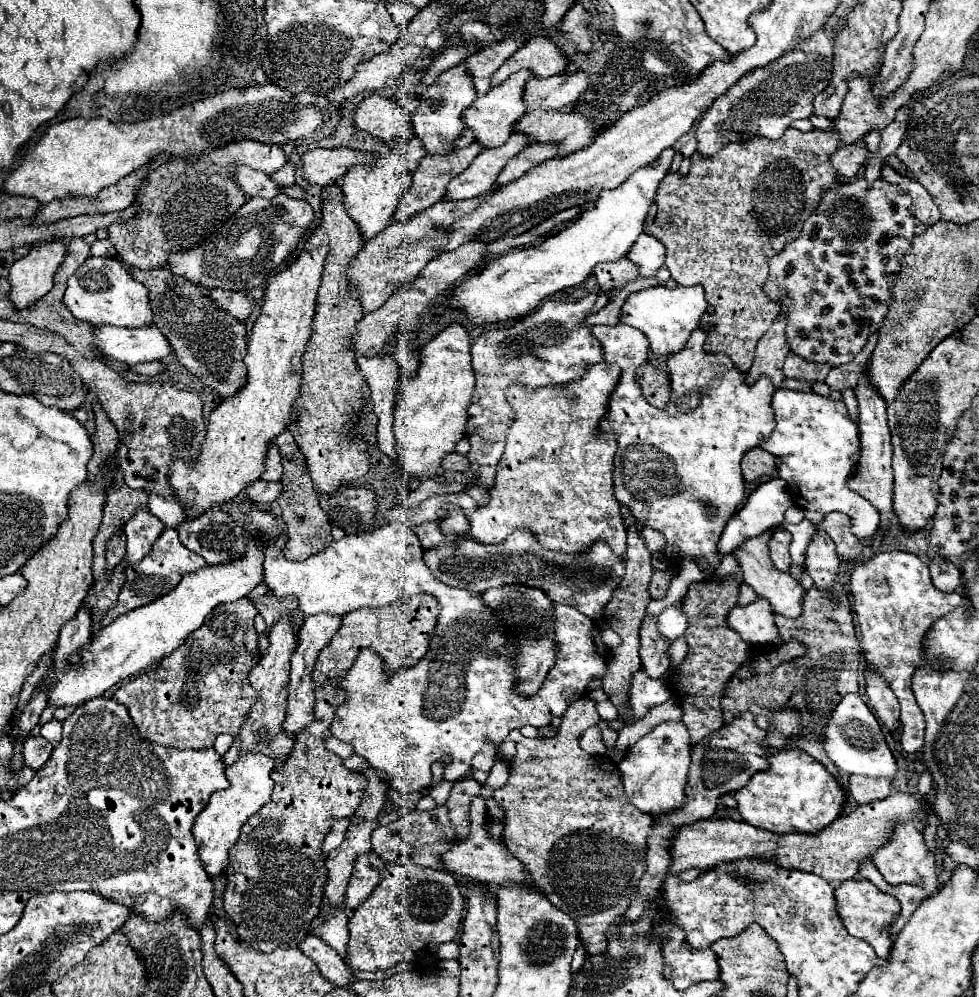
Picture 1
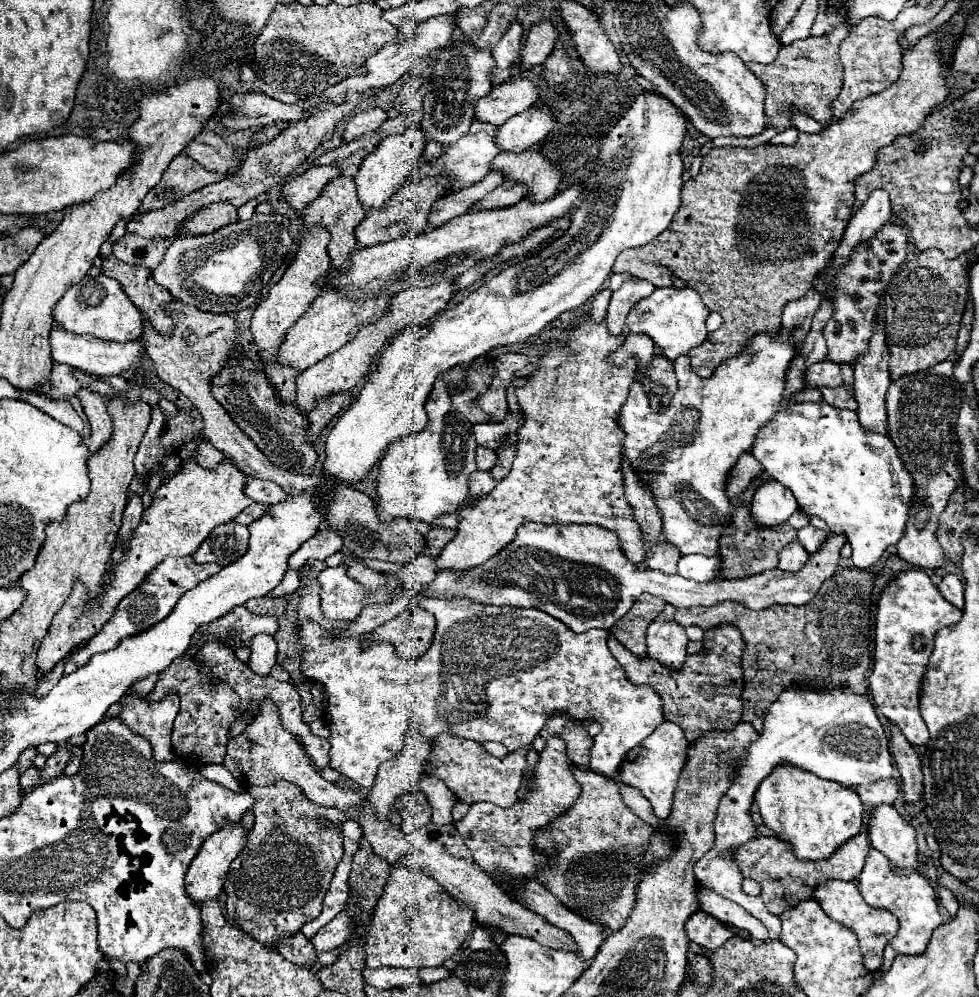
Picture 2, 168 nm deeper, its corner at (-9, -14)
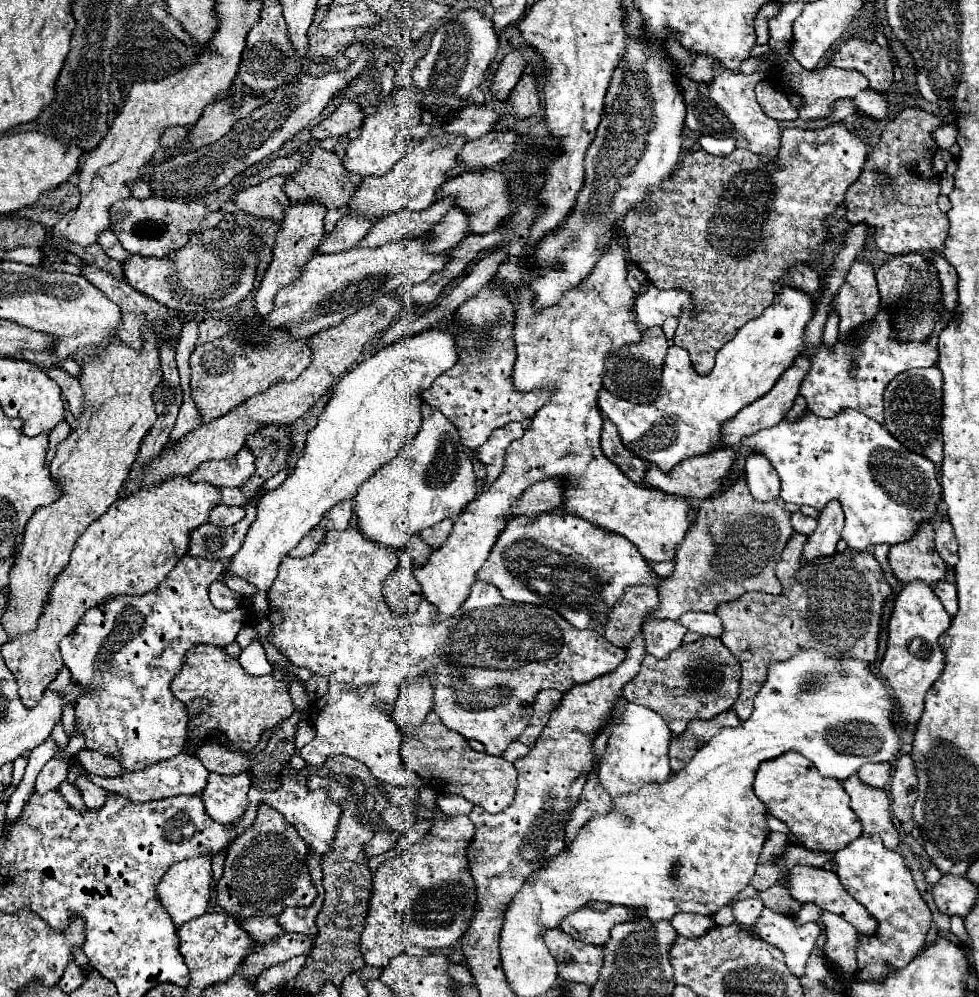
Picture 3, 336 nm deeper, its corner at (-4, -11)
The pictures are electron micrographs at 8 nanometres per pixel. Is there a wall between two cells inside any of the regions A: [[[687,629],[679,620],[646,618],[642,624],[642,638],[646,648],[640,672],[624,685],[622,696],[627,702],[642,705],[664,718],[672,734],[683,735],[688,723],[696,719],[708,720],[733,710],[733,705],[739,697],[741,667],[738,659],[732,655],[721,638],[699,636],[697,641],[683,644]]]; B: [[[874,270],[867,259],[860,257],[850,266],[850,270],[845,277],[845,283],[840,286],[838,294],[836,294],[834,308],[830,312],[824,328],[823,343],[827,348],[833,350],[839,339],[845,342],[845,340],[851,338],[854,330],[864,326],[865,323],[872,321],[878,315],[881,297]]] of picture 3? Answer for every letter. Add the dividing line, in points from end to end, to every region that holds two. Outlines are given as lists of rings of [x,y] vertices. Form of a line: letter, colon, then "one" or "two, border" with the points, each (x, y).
A: two, border (683, 644), (665, 658), (658, 658), (649, 653), (646, 654)
B: two, border (834, 309), (838, 316), (838, 336), (840, 338)

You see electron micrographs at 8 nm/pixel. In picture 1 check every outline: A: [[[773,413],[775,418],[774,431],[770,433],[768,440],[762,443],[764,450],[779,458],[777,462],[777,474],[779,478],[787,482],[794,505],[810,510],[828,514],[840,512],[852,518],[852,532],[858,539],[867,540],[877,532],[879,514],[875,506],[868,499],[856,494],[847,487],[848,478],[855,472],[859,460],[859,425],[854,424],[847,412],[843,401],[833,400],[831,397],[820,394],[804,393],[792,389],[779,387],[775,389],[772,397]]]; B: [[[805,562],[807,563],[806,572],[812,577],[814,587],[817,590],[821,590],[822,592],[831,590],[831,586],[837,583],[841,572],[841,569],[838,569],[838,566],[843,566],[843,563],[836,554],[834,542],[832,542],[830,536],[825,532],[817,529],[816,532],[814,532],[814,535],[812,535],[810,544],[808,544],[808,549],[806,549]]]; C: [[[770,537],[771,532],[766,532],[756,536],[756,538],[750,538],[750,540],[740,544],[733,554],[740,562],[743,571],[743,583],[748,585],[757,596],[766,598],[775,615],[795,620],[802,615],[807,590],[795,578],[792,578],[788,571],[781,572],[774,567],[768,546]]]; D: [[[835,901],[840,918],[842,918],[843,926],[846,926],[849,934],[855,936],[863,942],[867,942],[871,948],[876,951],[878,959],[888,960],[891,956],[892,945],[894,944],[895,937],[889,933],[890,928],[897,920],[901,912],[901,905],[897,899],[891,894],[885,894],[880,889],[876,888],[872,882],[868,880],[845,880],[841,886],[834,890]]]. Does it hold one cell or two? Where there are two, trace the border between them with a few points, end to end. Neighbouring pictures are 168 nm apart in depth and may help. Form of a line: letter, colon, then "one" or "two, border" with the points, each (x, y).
A: one
B: one
C: one
D: one

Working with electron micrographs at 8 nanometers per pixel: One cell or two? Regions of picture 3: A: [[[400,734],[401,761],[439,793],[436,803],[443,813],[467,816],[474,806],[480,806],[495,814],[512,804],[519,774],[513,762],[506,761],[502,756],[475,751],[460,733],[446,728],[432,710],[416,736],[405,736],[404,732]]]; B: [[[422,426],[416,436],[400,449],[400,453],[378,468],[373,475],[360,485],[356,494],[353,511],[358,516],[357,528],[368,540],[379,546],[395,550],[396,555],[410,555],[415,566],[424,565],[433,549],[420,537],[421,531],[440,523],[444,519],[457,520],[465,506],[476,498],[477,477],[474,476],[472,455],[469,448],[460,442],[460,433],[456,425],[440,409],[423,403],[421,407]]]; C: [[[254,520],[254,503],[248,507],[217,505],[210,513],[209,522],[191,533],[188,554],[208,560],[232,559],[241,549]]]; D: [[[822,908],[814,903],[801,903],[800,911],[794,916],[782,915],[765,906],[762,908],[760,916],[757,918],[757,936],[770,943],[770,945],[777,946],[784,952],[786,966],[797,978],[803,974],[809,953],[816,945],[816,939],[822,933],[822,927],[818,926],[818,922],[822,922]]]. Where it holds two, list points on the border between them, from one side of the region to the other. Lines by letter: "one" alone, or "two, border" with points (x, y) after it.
A: two, border (439, 794), (459, 794), (475, 805)
B: two, border (419, 534), (412, 534), (403, 546), (395, 550)
C: two, border (248, 507), (246, 513), (234, 524), (224, 526), (209, 523)
D: two, border (792, 917), (792, 920), (798, 926), (810, 921), (817, 922)

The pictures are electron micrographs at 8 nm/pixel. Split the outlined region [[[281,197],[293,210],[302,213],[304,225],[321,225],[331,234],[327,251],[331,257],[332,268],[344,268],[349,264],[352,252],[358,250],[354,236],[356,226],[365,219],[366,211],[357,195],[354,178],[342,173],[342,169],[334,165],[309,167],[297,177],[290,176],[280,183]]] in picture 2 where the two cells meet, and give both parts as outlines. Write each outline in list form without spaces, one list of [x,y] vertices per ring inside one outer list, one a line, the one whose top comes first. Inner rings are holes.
[[[334,165],[309,167],[297,177],[290,176],[280,183],[281,197],[293,210],[301,212],[305,205],[317,199],[329,180],[334,180],[342,169]]]
[[[341,173],[334,180],[329,180],[325,188],[321,190],[319,197],[301,211],[304,225],[321,225],[331,234],[331,241],[327,245],[327,251],[331,257],[332,268],[344,268],[349,264],[349,257],[352,252],[358,250],[358,243],[354,236],[356,226],[365,219],[366,211],[357,195],[354,178]]]

